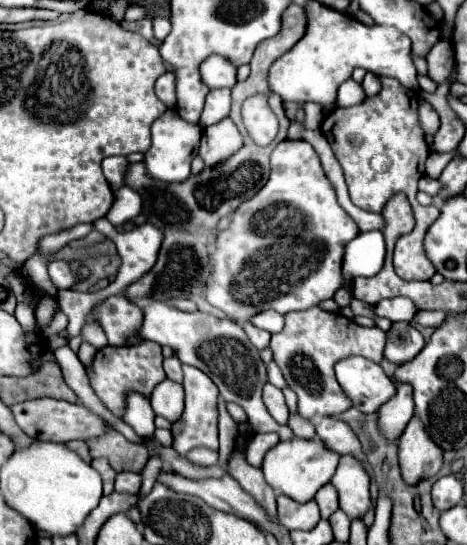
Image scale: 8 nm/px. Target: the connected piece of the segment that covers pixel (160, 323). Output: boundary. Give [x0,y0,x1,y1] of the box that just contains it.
[138,302,294,440]

